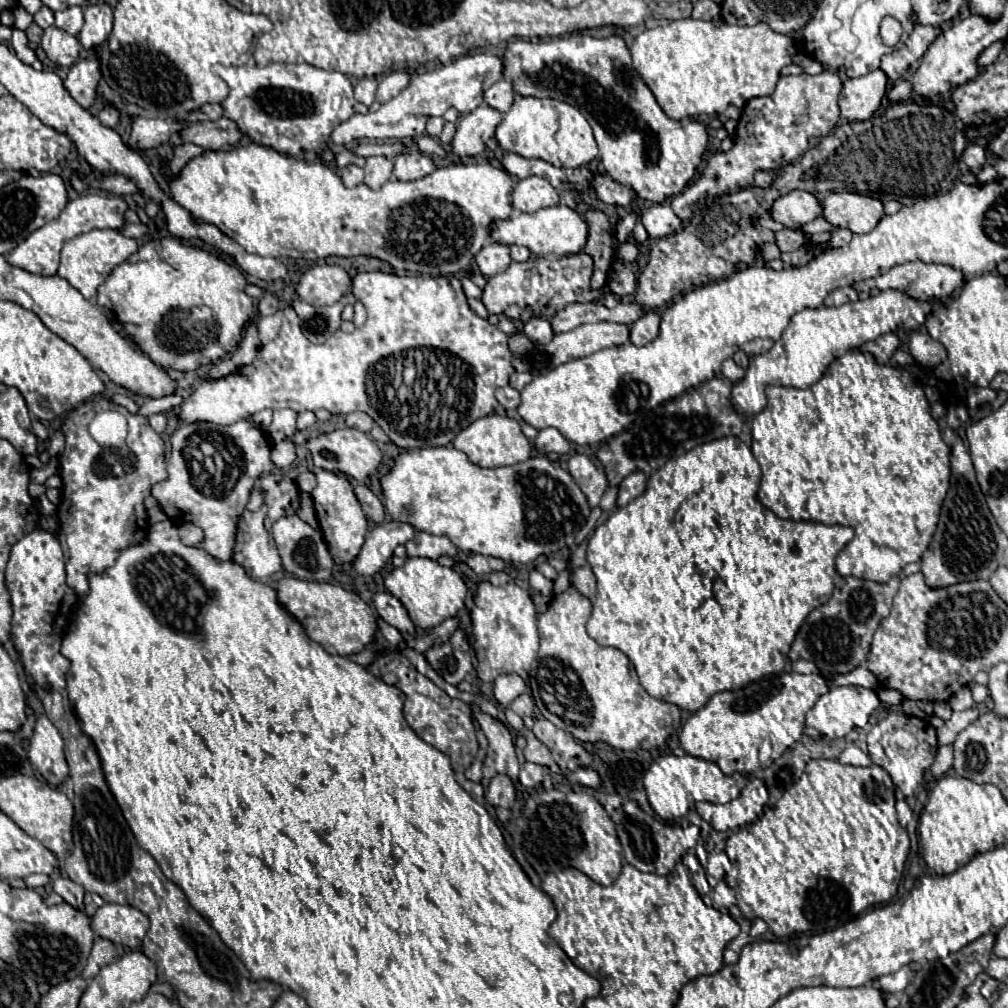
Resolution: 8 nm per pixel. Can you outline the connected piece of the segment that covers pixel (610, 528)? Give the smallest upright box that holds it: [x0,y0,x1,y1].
[587,436,853,712]

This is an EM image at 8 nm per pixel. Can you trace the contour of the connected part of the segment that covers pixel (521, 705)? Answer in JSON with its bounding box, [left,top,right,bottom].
[509,694,535,718]

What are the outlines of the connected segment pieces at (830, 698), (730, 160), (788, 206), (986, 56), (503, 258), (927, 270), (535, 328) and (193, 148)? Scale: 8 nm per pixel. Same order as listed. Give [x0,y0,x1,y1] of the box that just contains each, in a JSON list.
[[807,686,879,738],[673,70,843,220],[769,190,821,230],[977,42,1003,66],[475,242,511,278],[853,262,963,300],[523,316,553,342],[169,144,207,176]]

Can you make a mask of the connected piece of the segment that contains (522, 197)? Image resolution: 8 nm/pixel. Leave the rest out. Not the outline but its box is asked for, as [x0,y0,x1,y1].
[511,176,559,212]

